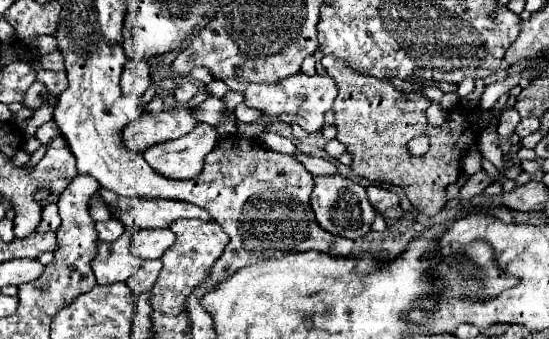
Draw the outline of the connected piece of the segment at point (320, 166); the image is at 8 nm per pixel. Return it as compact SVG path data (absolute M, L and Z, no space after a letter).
M298 153L296 159L298 159L300 163L304 163L304 167L306 167L312 175L336 175L336 173L340 173L340 171L336 169L336 165L334 165L332 161L328 161L328 159L310 157L310 155L304 155L304 153Z

